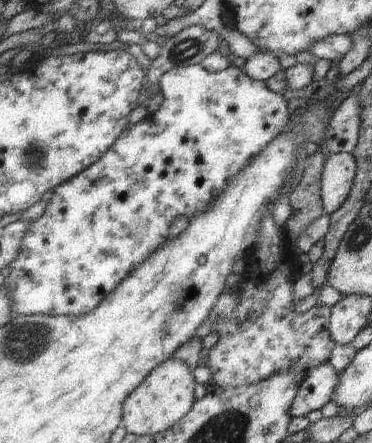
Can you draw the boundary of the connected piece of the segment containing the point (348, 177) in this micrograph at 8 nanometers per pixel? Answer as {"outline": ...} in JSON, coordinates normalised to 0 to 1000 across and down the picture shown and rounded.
{"outline":[[[941,343],[882,348],[860,400],[860,454],[876,483],[911,472],[935,445],[957,375]]]}

